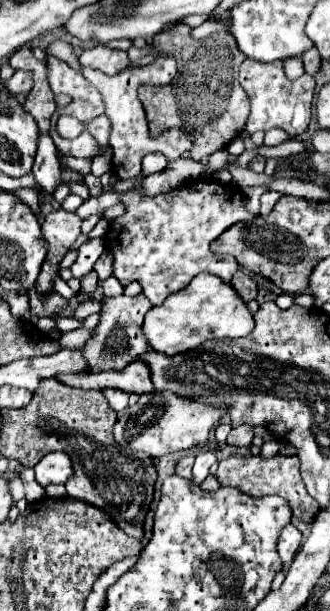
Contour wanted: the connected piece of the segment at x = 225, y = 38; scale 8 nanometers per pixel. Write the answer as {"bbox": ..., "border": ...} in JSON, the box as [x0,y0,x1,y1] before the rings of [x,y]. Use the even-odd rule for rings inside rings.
{"bbox":[138,22,250,160],"border":[[[180,22],[154,36],[154,46],[176,58],[178,76],[166,86],[140,86],[138,98],[144,104],[152,138],[170,128],[182,128],[194,138],[190,156],[194,160],[202,160],[204,156],[226,148],[244,130],[250,114],[250,102],[238,82],[238,68],[246,56],[238,50],[230,28],[204,40],[192,38],[190,30],[192,28],[188,24]]]}

